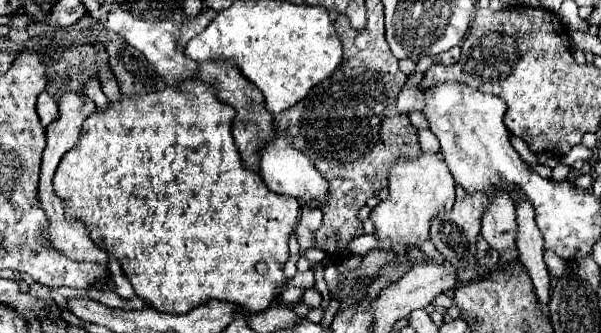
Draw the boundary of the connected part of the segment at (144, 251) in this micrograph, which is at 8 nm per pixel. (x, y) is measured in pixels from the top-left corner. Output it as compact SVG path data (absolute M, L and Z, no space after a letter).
M185 80L177 86L165 86L161 92L147 92L139 96L121 94L117 102L109 102L105 110L95 110L83 122L79 144L75 144L75 148L67 152L63 162L59 162L59 170L55 172L53 188L55 188L55 194L59 194L59 198L65 200L67 218L81 220L87 226L91 240L97 246L109 248L119 258L121 268L127 272L127 278L135 288L135 294L145 298L159 312L183 314L209 300L227 300L231 304L243 306L245 312L255 314L255 312L267 310L275 300L279 288L287 282L287 278L283 276L283 266L289 260L287 240L299 222L301 206L295 198L279 196L267 190L261 176L255 170L249 170L243 166L241 154L231 136L233 118L235 118L235 110L217 98L217 90L211 84L201 80Z

